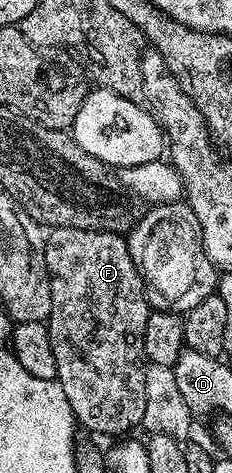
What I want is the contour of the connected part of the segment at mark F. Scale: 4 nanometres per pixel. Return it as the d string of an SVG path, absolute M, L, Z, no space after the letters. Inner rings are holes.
M56 226L46 235L45 264L47 275L51 277L51 314L45 320L49 334L49 345L53 350L56 360L56 379L59 386L65 392L65 400L69 400L71 415L76 423L83 426L92 435L95 434L119 434L117 436L130 435L134 426L138 427L145 416L145 355L143 353L143 333L145 332L145 320L149 313L149 298L145 293L143 275L139 273L139 267L131 259L131 249L127 246L126 237L122 234L113 234L108 230L86 230L85 228L73 228L72 226Z

